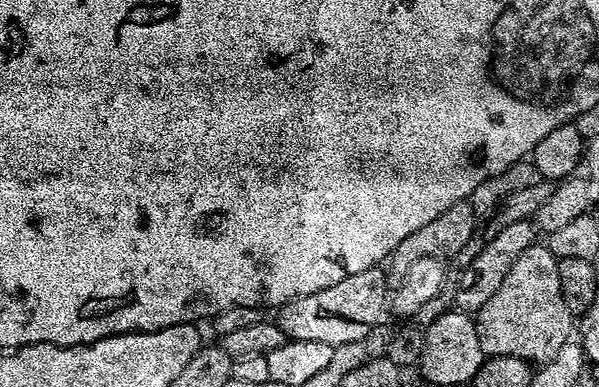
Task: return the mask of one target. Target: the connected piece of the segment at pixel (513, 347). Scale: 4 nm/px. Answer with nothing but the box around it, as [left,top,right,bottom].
[474,245,573,365]

